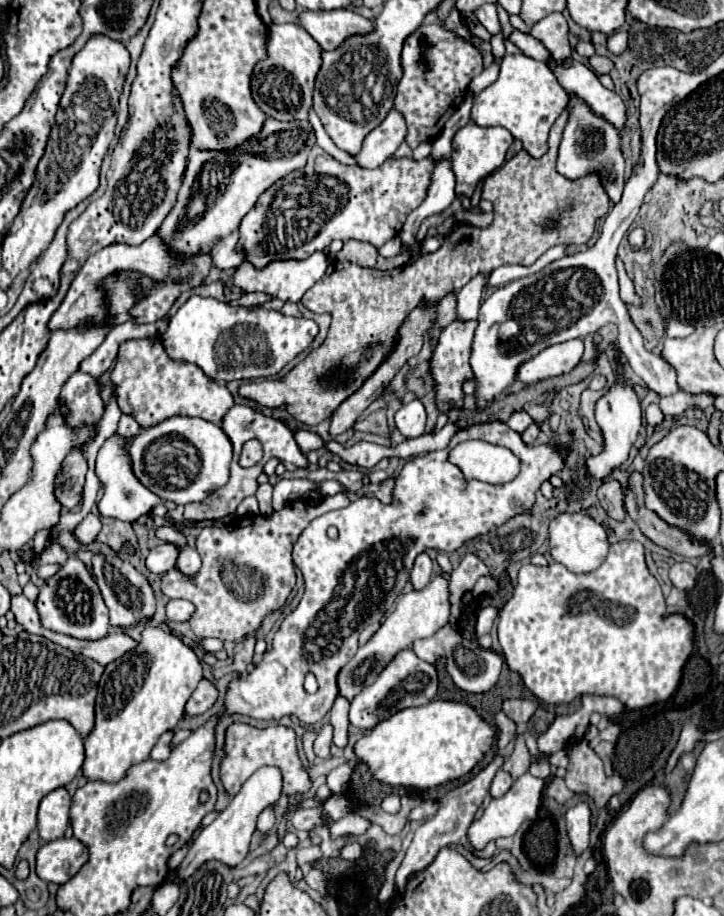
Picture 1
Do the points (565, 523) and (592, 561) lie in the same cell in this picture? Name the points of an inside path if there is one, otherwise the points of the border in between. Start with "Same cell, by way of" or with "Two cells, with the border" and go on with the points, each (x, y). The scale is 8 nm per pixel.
Same cell, by way of (581, 557)

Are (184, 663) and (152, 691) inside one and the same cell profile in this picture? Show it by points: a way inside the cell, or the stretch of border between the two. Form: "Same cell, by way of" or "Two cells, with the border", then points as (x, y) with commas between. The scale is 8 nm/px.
Same cell, by way of (169, 672)

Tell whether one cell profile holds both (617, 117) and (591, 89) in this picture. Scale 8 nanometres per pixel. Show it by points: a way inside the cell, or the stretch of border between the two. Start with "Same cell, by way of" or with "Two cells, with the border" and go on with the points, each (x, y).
Same cell, by way of (603, 104)

